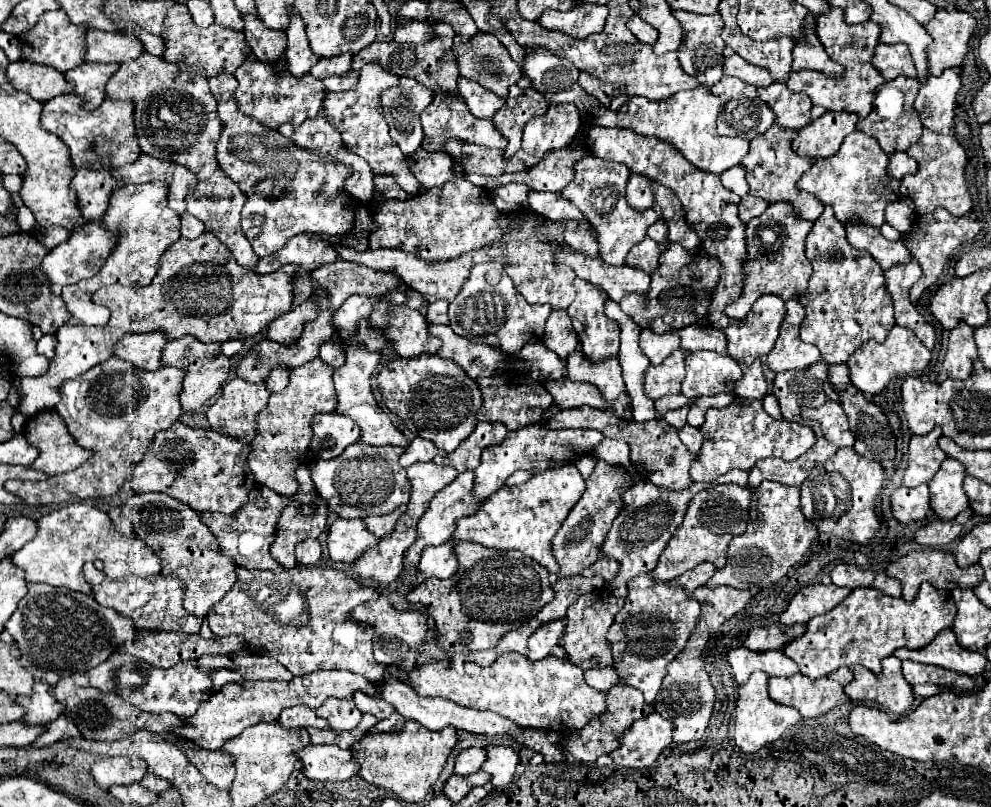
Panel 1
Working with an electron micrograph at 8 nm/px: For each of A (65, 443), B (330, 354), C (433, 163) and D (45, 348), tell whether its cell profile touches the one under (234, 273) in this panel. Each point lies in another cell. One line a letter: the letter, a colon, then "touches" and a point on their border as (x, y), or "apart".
A: touches (39, 412)
B: apart
C: apart
D: touches (55, 346)

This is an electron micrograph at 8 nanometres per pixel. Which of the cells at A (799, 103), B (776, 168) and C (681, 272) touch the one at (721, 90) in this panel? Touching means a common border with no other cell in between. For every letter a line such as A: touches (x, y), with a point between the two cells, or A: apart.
A: touches (766, 104)
B: touches (762, 133)
C: apart

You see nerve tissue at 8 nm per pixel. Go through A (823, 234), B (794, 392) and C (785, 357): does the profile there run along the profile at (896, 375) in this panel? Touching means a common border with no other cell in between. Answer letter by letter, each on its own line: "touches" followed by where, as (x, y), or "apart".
A: touches (869, 340)
B: apart
C: apart

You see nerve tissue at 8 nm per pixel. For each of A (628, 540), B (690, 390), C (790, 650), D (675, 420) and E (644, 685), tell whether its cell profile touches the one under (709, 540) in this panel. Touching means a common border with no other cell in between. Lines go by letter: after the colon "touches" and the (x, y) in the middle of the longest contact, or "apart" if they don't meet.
A: touches (685, 514)
B: apart
C: apart
D: apart
E: touches (684, 572)

